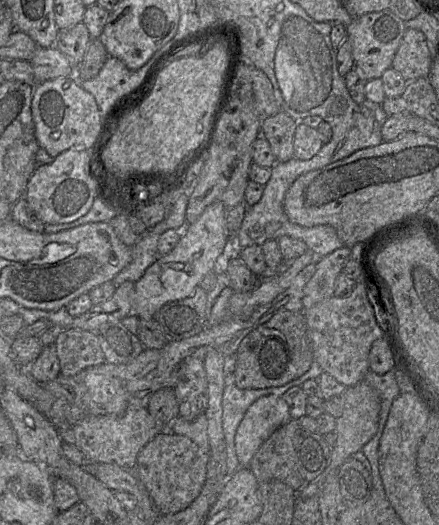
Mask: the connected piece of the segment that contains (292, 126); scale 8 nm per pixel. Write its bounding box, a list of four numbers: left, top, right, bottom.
[261,111,297,162]

